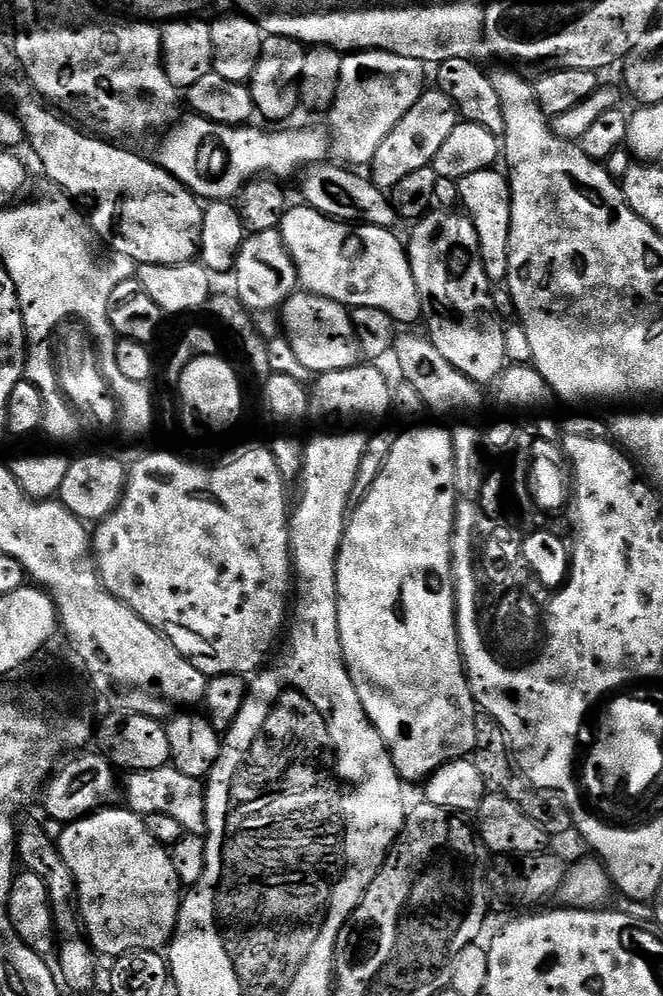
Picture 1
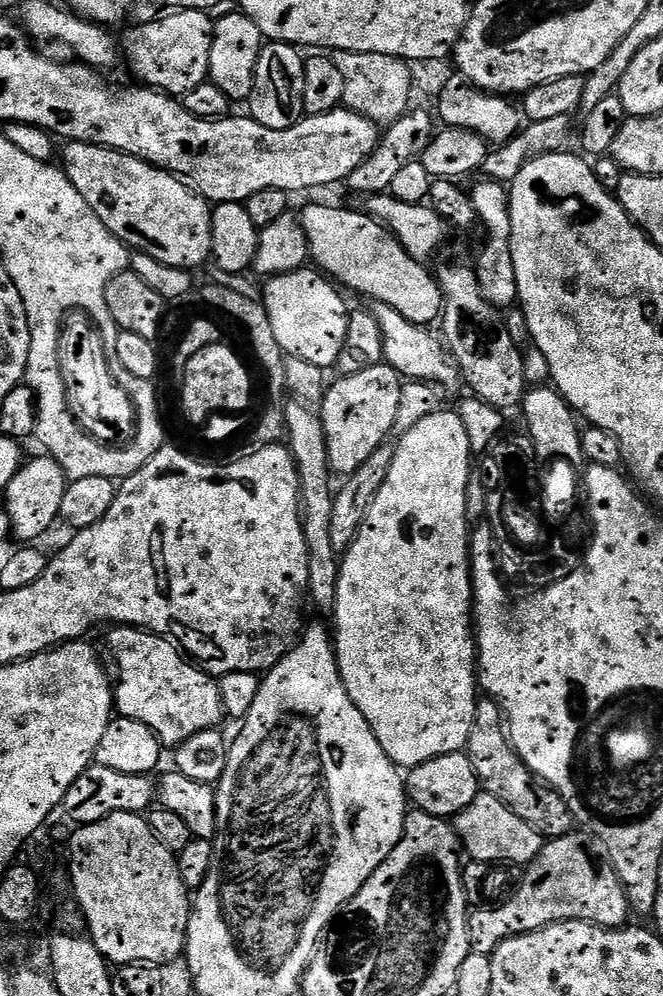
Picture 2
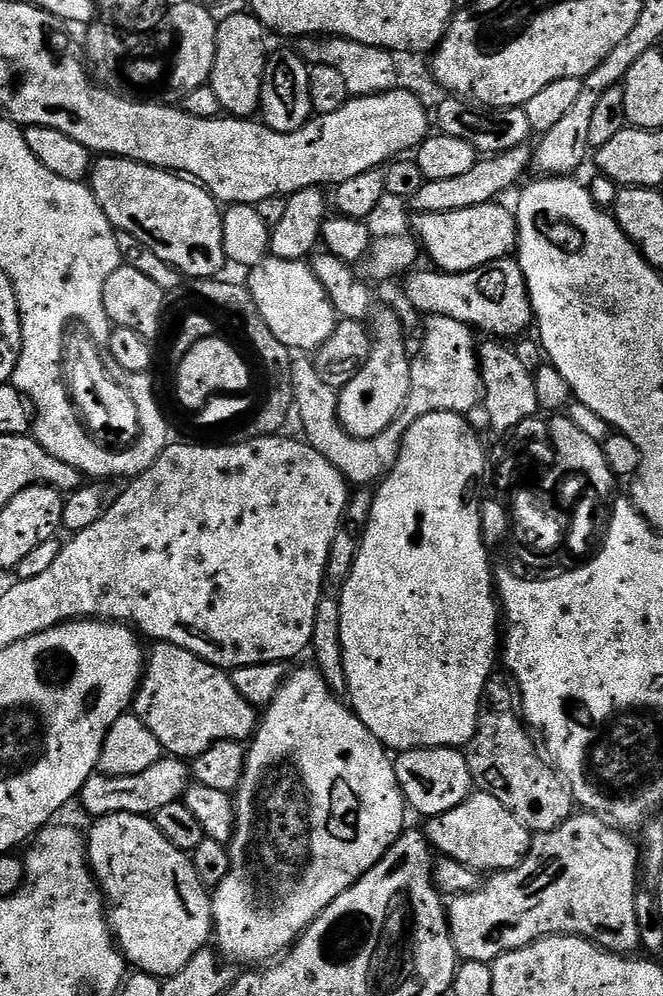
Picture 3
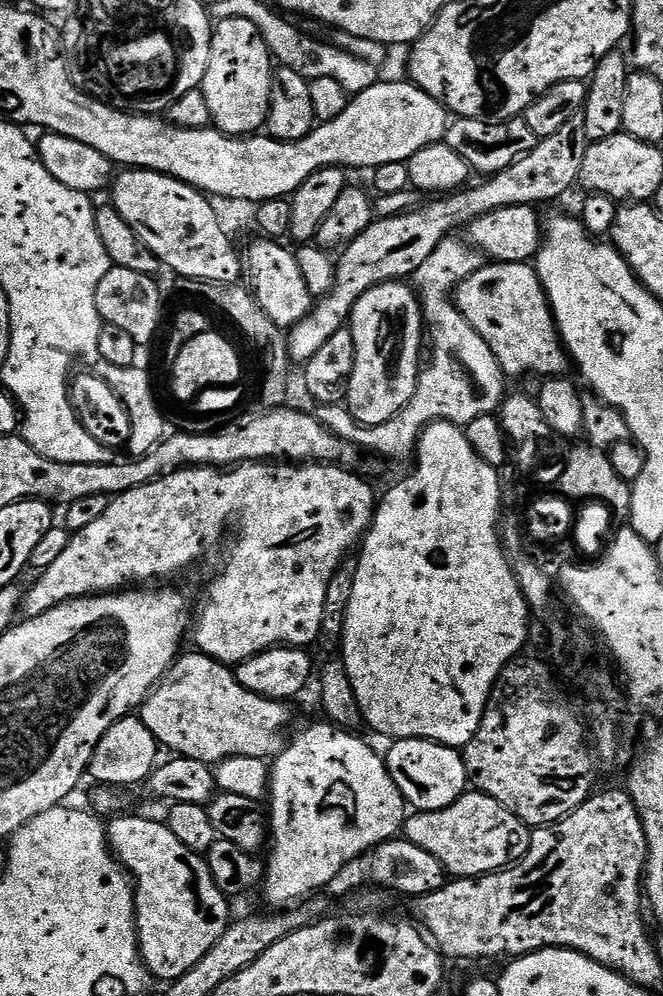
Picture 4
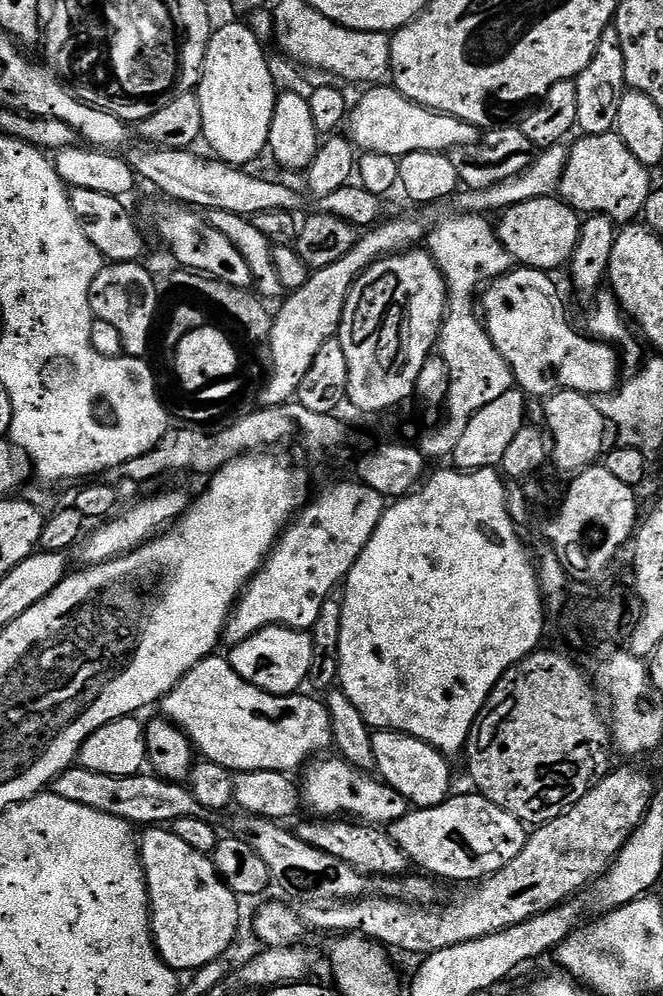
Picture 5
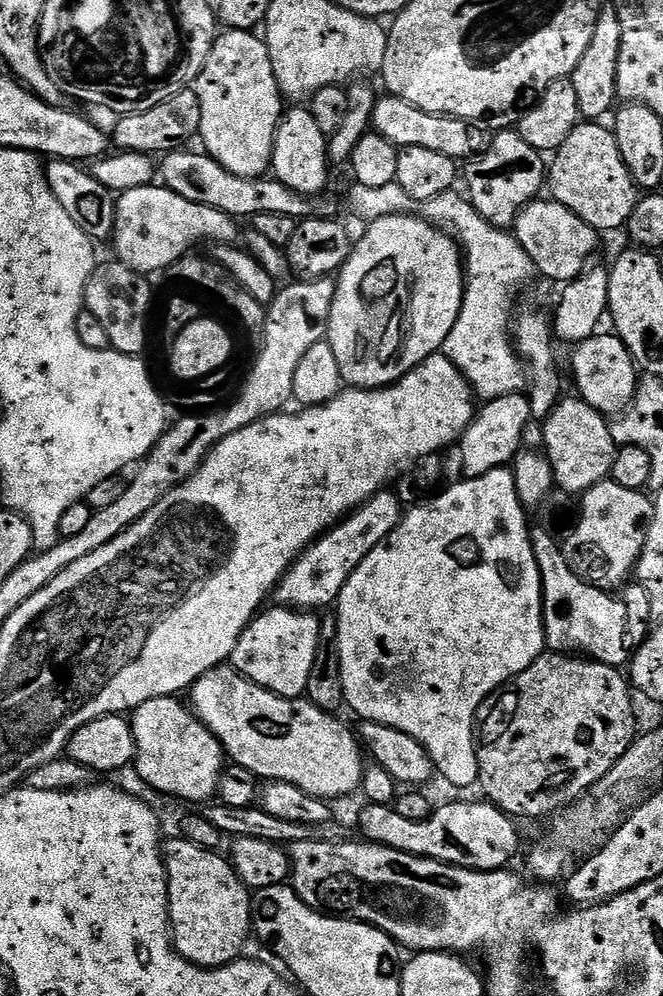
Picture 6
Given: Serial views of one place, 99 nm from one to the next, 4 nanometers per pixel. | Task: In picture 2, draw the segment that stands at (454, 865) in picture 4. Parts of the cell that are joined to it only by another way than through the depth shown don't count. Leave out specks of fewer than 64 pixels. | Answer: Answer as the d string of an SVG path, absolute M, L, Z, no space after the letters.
M481 791L480 795L460 811L455 817L454 827L460 836L460 842L465 853L468 852L473 861L484 866L496 866L499 860L509 860L512 864L527 866L532 859L544 849L546 840L538 829L530 826L530 822L522 822L514 810L507 808L501 800L490 793Z

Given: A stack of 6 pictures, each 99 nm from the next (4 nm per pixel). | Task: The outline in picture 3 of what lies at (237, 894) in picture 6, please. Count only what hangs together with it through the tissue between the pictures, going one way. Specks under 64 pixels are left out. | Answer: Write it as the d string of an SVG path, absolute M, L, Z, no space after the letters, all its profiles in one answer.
M110 814L99 817L93 824L96 825L86 832L88 866L104 893L108 926L120 951L124 953L125 961L135 971L148 972L157 978L178 974L178 970L182 970L182 966L186 966L194 954L209 947L214 936L212 897L198 878L191 855L178 850L178 846L170 846L162 830L158 830L155 822L147 816Z

